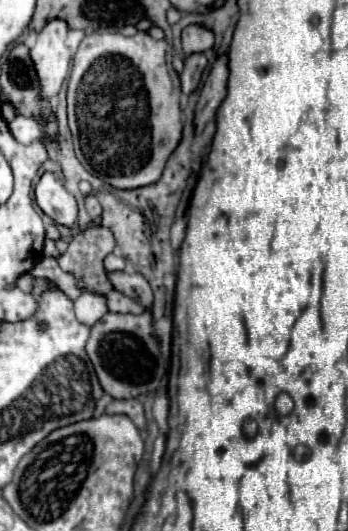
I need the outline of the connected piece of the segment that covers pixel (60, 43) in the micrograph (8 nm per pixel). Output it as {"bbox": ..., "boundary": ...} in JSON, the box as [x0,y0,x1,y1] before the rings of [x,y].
{"bbox":[31,19,71,99],"boundary":[[[51,19],[37,33],[37,41],[31,49],[31,59],[35,63],[41,95],[55,99],[61,83],[65,81],[71,65],[71,49],[67,47],[69,25],[63,19]]]}

